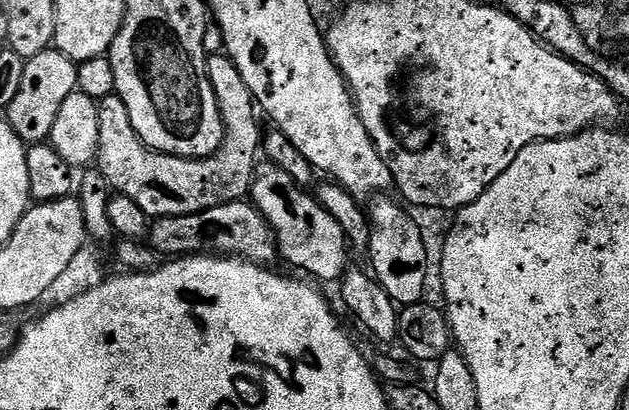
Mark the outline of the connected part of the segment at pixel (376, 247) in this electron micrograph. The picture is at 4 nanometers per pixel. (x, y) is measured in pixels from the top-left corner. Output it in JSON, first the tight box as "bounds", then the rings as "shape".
{"bounds":[367,192,429,307],"shape":[[[382,192],[368,203],[370,244],[367,258],[373,261],[372,277],[376,278],[398,307],[416,306],[424,299],[421,297],[429,282],[429,250],[425,247],[425,238],[421,235],[416,220],[408,214],[410,211],[396,197],[393,199],[388,198],[389,196]]]}

